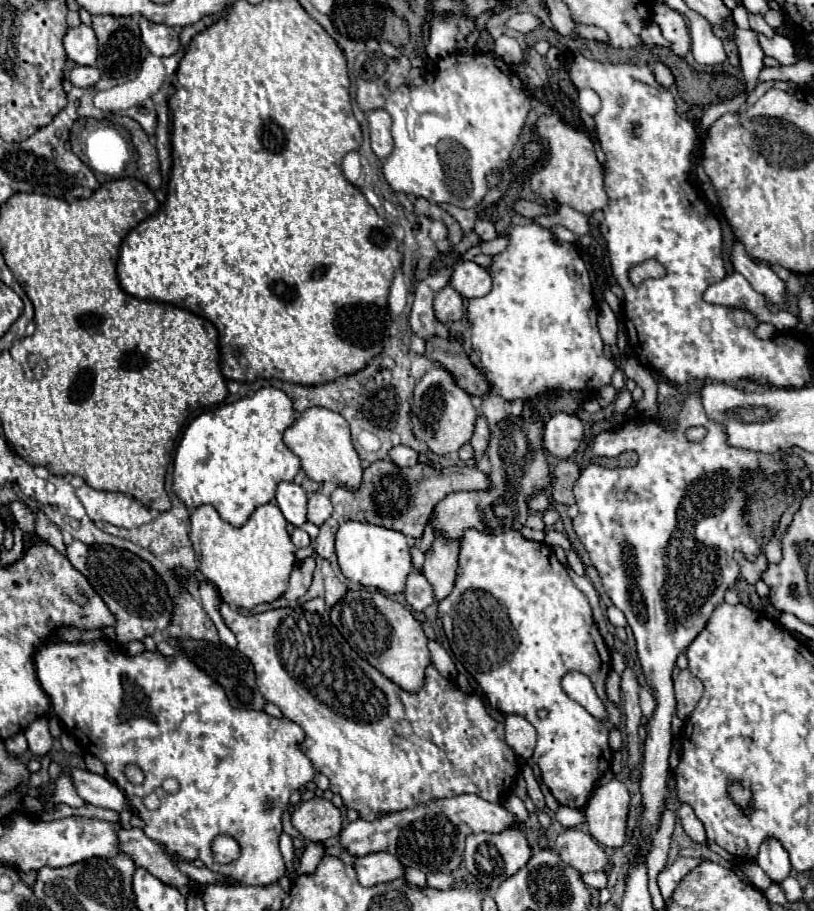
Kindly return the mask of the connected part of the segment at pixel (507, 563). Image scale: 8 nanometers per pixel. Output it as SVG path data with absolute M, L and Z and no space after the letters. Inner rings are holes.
M470 529L460 539L460 571L452 593L438 603L438 615L450 649L466 671L478 681L492 709L514 713L530 721L538 733L534 763L542 771L542 779L560 805L582 809L594 785L610 771L612 751L608 745L610 731L622 723L622 713L606 695L606 677L612 671L610 649L606 647L598 625L592 619L588 597L574 585L566 567L556 559L546 543L524 539L520 531L502 535L486 535ZM570 671L580 671L590 677L598 697L604 701L610 717L606 723L596 721L580 703L572 701L562 689L562 677Z

